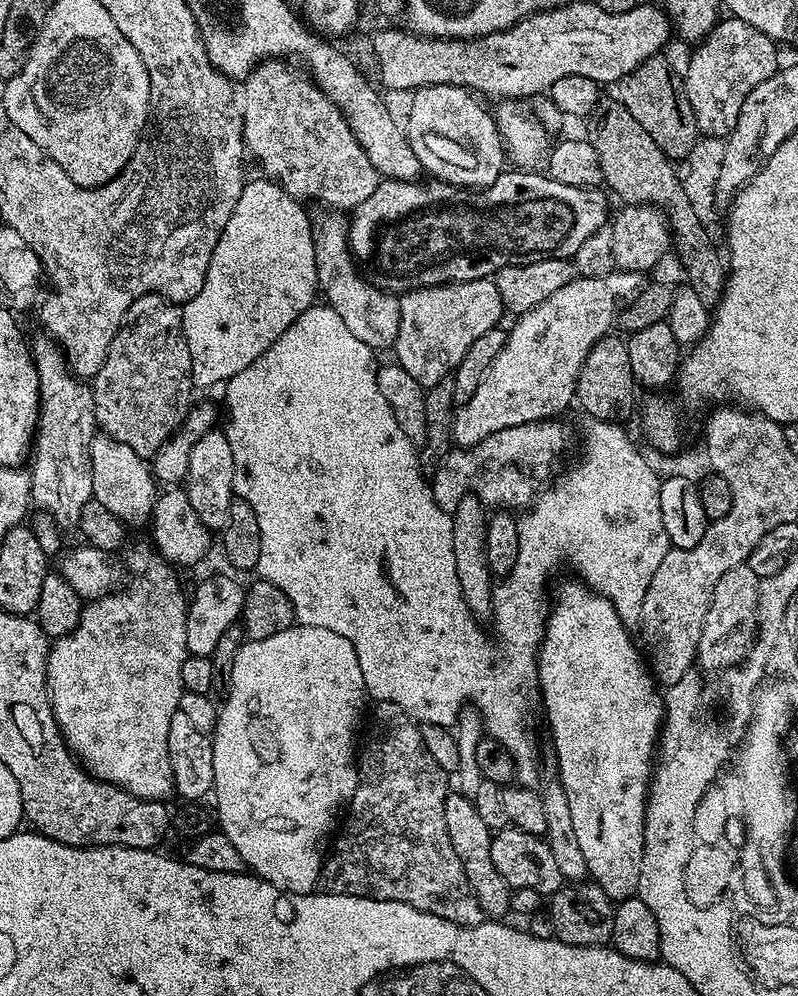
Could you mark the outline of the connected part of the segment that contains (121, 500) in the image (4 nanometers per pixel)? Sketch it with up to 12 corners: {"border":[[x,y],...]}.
{"border":[[98,434],[92,499],[125,525],[152,515],[158,481],[145,457]]}

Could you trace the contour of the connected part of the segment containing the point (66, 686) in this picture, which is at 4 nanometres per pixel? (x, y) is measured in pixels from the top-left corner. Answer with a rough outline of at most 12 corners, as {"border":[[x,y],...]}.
{"border":[[151,547],[48,650],[72,755],[173,795],[189,601]]}

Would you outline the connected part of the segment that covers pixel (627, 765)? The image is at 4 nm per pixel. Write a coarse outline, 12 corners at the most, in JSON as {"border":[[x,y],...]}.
{"border":[[604,596],[538,657],[591,883],[637,895],[664,698]]}

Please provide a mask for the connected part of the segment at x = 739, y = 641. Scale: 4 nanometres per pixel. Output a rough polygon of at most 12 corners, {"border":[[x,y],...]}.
{"border":[[726,570],[706,610],[699,667],[725,670],[756,639],[760,581]]}

